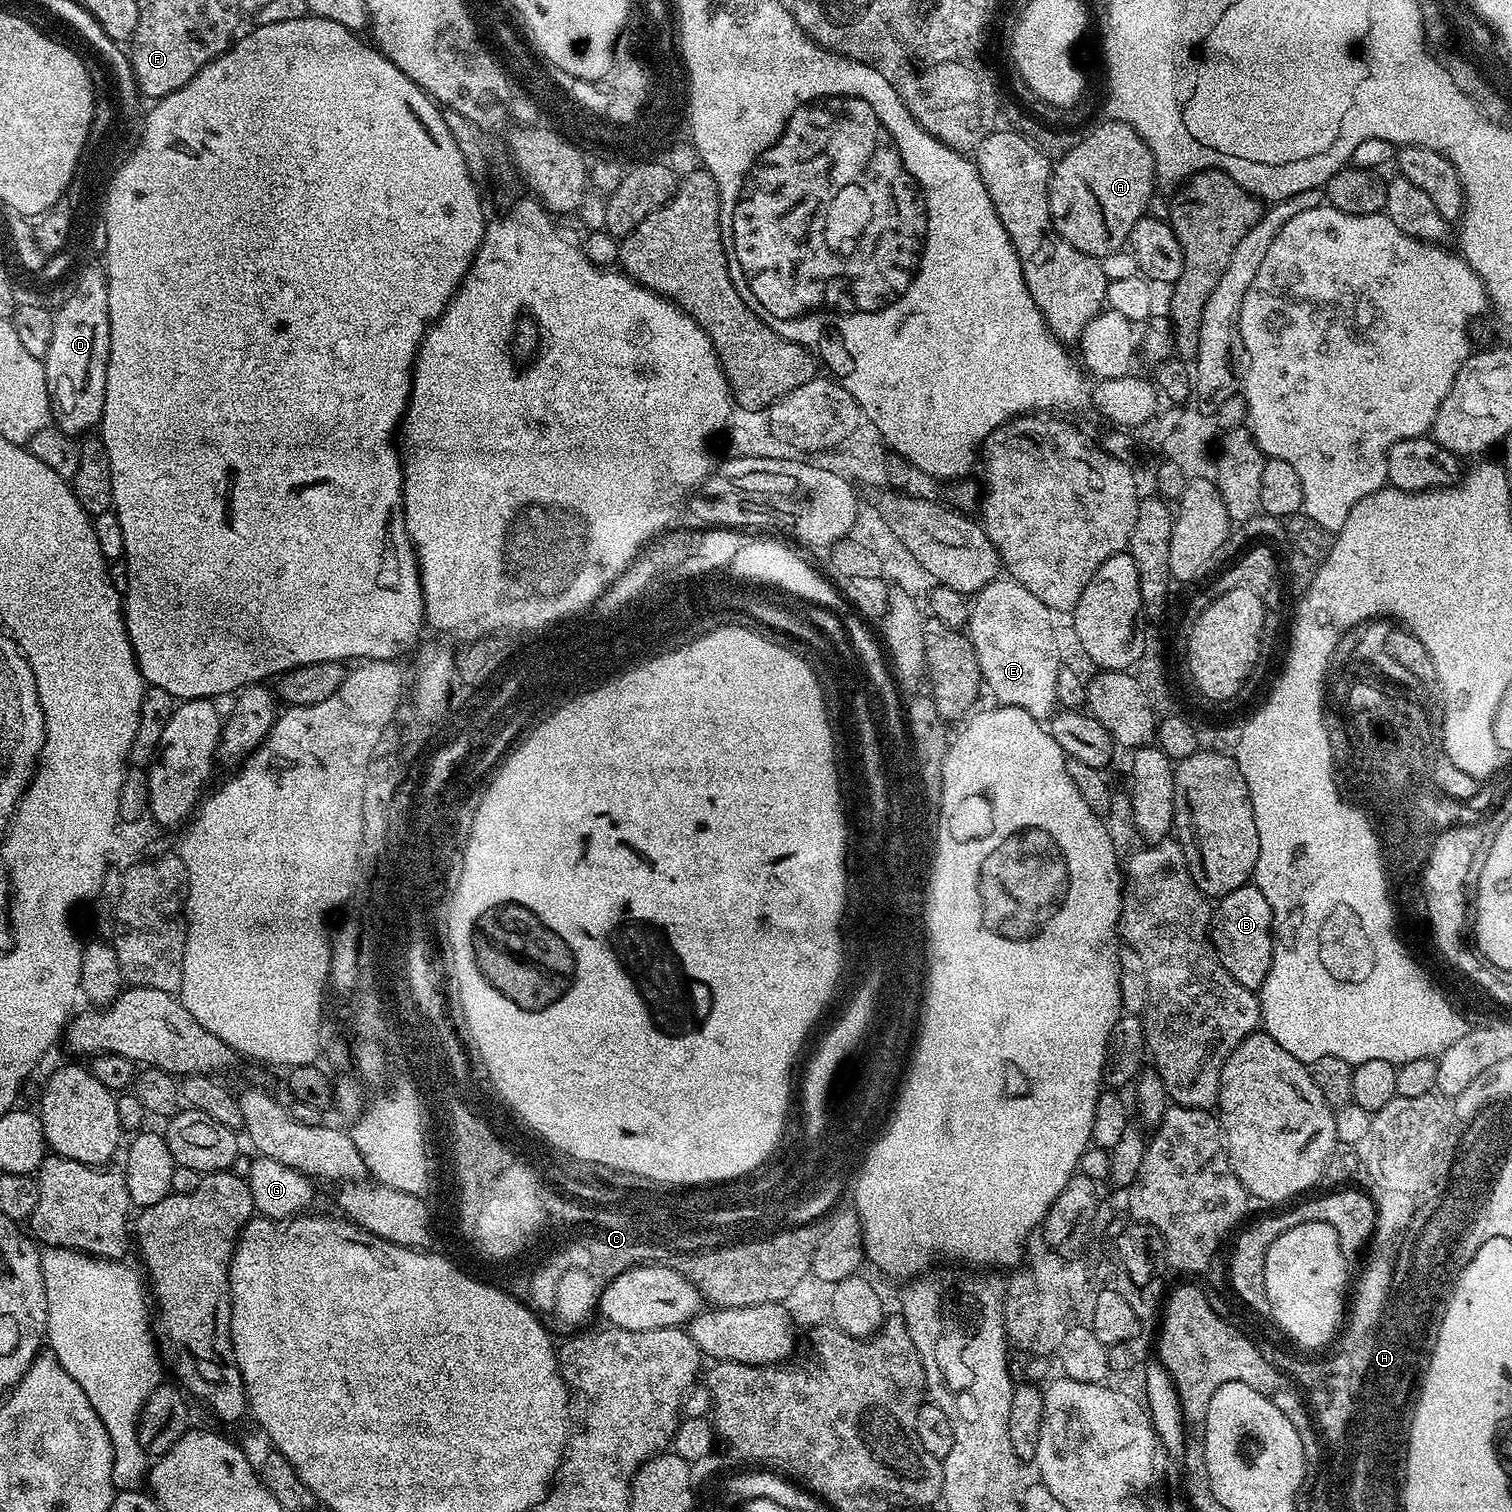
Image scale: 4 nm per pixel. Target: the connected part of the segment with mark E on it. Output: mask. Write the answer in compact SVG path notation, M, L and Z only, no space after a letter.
M1011 578L991 580L971 601L969 628L966 635L971 640L983 683L997 696L1001 705L1026 710L1036 720L1047 721L1057 711L1056 687L1058 670L1062 667L1060 652L1056 649L1056 636L1052 633L1053 613L1026 586Z

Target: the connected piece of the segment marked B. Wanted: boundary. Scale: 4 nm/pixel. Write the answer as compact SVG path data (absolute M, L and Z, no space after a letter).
M1249 882L1238 890L1219 897L1217 904L1220 905L1212 908L1212 918L1208 926L1216 956L1239 984L1258 990L1262 982L1266 982L1266 974L1272 965L1274 933L1270 902L1266 902L1262 890L1258 890L1255 883Z

